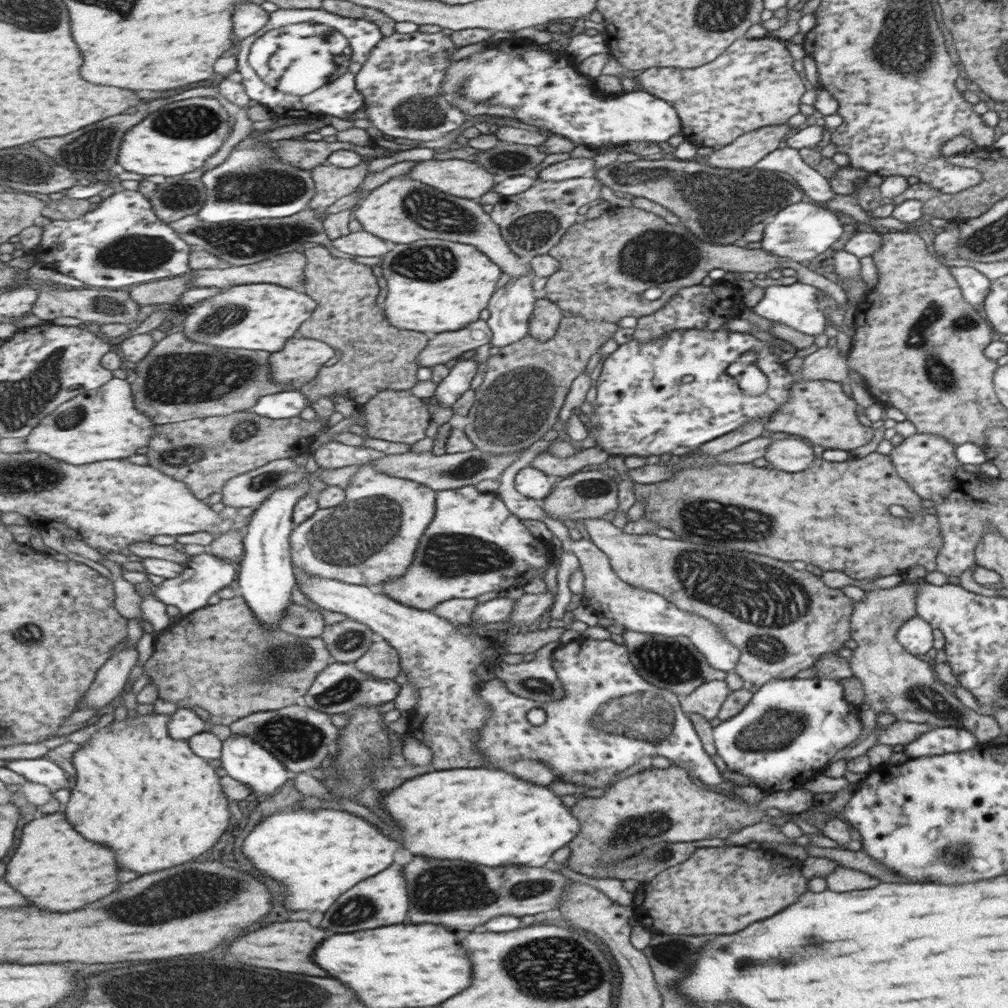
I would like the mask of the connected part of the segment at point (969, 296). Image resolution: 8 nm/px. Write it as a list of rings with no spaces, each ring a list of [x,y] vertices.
[[[969,264],[947,268],[956,278],[957,284],[963,291],[964,299],[969,301],[975,307],[975,310],[978,306],[981,306],[981,302],[983,306],[983,301],[989,293],[989,287],[991,287],[991,281]]]

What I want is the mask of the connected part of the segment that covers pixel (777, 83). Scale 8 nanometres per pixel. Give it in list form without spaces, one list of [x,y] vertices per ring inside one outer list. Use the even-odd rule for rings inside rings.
[[[741,37],[733,42],[711,63],[697,68],[657,68],[642,69],[633,74],[638,90],[652,93],[658,99],[672,105],[680,121],[680,138],[688,143],[699,146],[709,146],[713,150],[723,148],[733,142],[733,139],[757,131],[764,127],[785,125],[785,122],[797,114],[799,96],[803,94],[803,82],[791,68],[791,56],[785,50],[785,44],[779,39],[761,37],[746,39]]]

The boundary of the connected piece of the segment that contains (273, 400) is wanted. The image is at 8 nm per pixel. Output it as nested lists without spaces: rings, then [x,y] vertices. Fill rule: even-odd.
[[[281,392],[270,396],[263,396],[258,403],[251,407],[251,412],[255,412],[264,418],[286,419],[302,416],[303,410],[311,407],[301,392]]]

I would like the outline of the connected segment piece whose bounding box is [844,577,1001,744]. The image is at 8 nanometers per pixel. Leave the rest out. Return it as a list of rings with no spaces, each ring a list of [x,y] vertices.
[[[925,578],[907,580],[891,588],[872,587],[865,592],[861,602],[854,602],[852,610],[852,637],[857,646],[844,656],[855,677],[863,686],[862,702],[873,706],[875,714],[888,712],[897,721],[931,724],[937,727],[963,728],[975,736],[978,744],[993,740],[1001,734],[1001,728],[993,716],[975,714],[965,708],[943,684],[933,680],[931,668],[917,660],[898,641],[896,635],[907,619],[917,614],[915,599]]]

